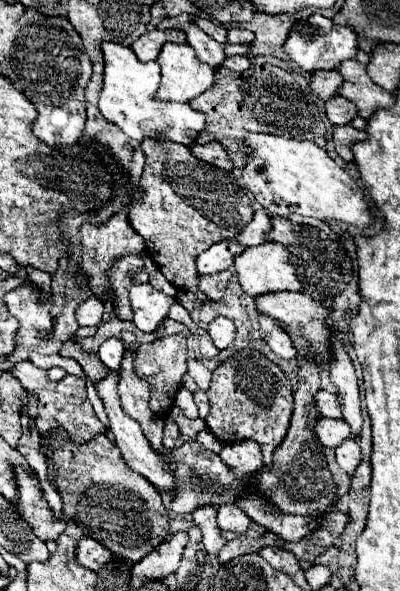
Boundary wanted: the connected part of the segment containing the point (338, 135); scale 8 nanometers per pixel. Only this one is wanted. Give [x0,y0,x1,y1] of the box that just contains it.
[332,124,366,162]

